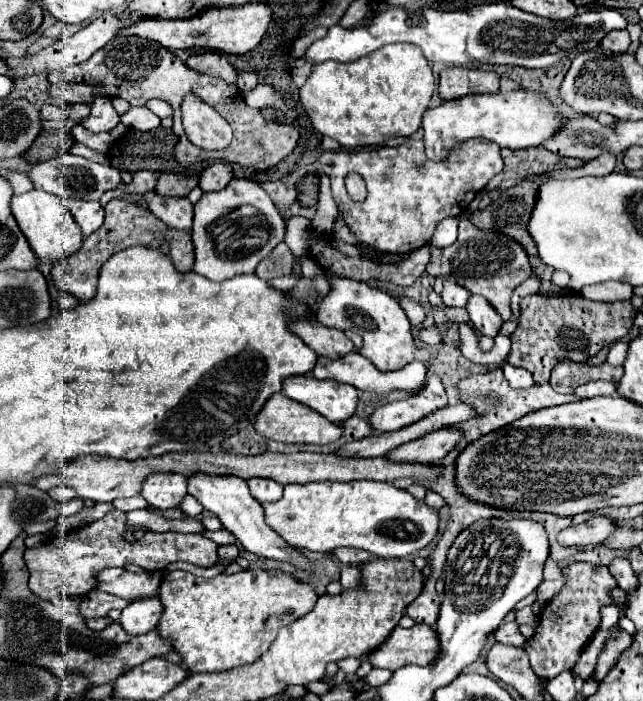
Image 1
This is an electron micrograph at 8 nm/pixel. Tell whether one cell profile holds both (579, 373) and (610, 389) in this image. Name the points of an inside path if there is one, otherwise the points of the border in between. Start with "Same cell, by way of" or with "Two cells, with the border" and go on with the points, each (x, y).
Two cells, with the border (574, 394), (574, 390), (577, 387), (580, 387), (582, 384), (587, 384), (591, 381), (605, 380), (617, 383)

